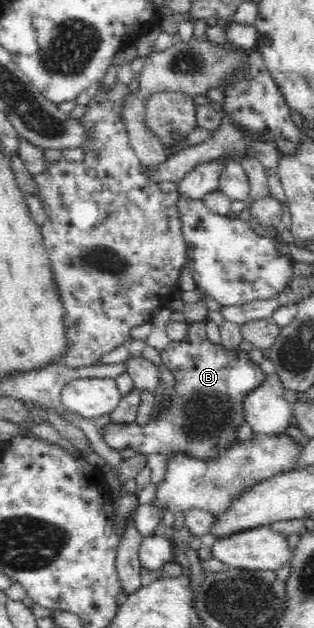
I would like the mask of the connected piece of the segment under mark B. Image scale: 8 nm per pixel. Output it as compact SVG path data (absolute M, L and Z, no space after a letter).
M198 322L190 324L185 340L170 342L164 351L160 352L163 365L172 372L176 378L174 385L174 397L168 401L166 409L162 409L155 421L149 421L144 426L126 426L124 423L108 421L104 427L100 427L100 436L110 448L121 451L126 448L133 449L137 453L150 454L162 453L187 453L198 459L214 459L218 451L230 447L232 443L239 441L236 434L238 425L244 423L242 399L259 387L264 381L264 373L259 365L250 361L248 354L241 348L229 351L224 350L222 344L213 344L208 341L205 332L205 324Z

